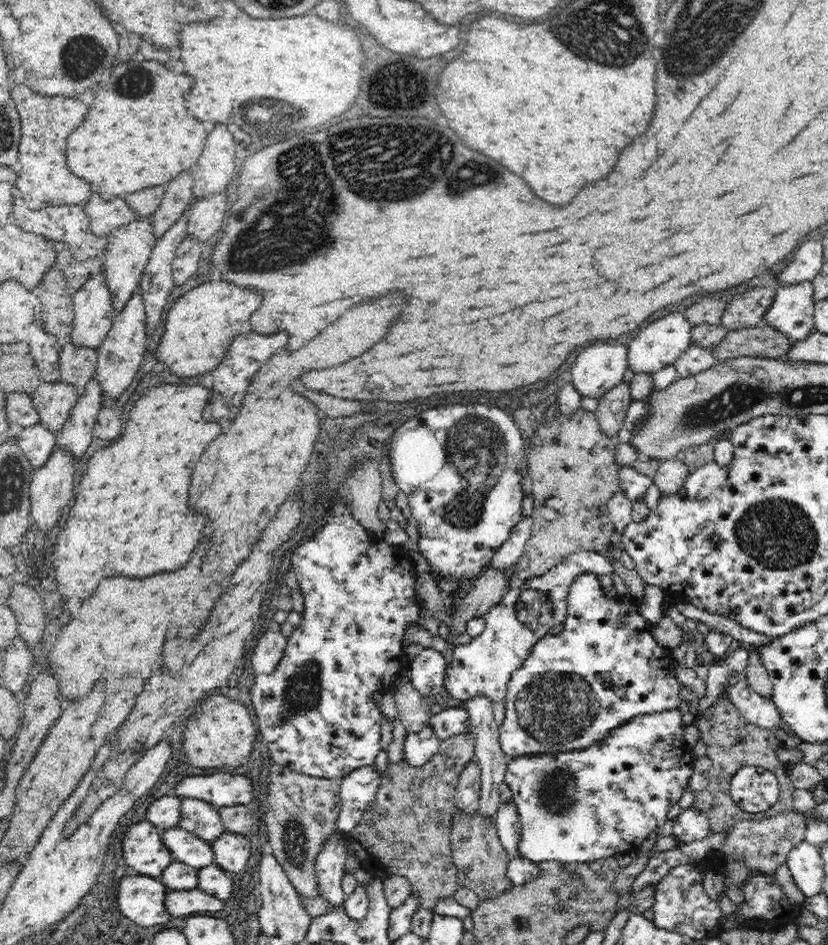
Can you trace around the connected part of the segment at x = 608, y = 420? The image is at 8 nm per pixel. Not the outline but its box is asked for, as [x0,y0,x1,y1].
[597,382,632,442]

